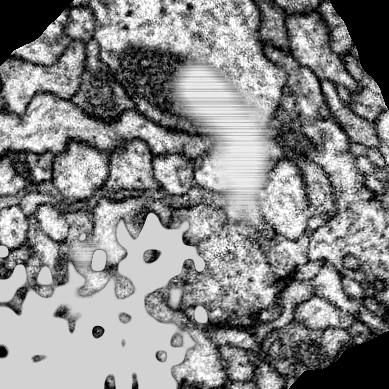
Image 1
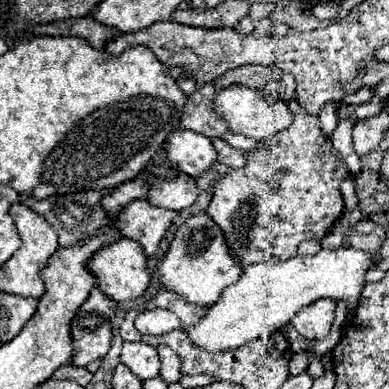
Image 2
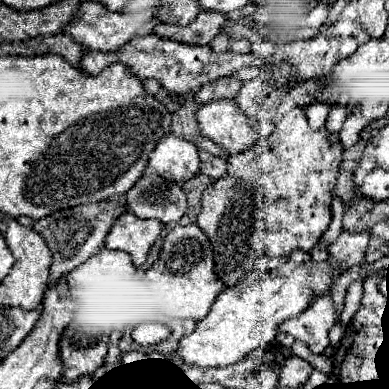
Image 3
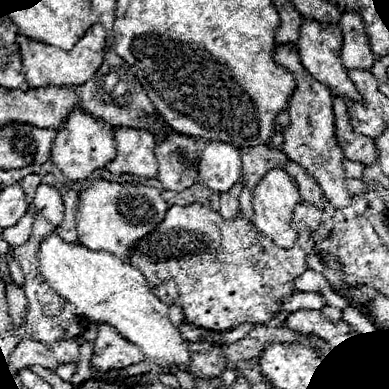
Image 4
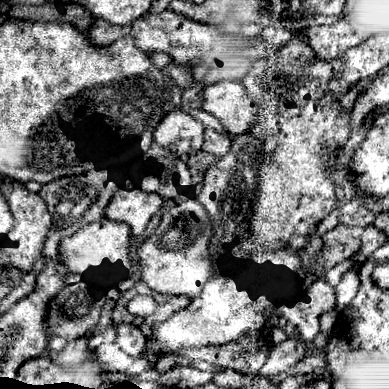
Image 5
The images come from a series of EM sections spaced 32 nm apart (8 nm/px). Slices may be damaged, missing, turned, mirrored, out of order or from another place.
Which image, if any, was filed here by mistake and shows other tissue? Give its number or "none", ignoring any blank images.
none

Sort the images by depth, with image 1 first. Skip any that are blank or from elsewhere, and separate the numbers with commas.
1, 2, 4, 3, 5

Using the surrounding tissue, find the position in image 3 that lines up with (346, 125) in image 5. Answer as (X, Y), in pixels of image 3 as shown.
(339, 138)

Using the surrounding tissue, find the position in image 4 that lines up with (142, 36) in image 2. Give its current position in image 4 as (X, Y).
(306, 78)

